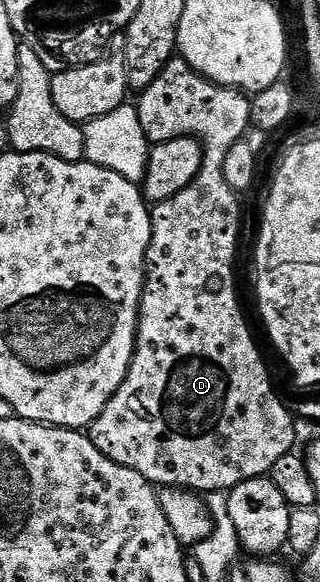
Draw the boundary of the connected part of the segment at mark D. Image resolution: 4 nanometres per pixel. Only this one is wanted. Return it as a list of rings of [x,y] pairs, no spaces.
[[[174,59],[163,67],[163,71],[150,83],[146,89],[140,90],[139,99],[136,98],[135,104],[137,106],[137,114],[139,115],[139,123],[143,127],[145,136],[149,138],[150,142],[160,143],[162,141],[170,141],[171,139],[179,139],[180,137],[196,137],[203,147],[203,163],[199,175],[195,175],[195,179],[187,187],[183,187],[183,191],[179,191],[179,195],[175,195],[166,201],[158,201],[152,206],[151,212],[153,214],[153,230],[151,231],[151,243],[149,250],[145,256],[145,294],[141,297],[141,309],[137,312],[137,345],[133,348],[133,358],[131,359],[131,367],[127,371],[127,379],[123,379],[123,383],[119,387],[119,391],[115,391],[115,395],[111,399],[111,403],[107,403],[107,407],[103,411],[103,415],[99,415],[99,419],[95,419],[95,423],[90,425],[87,430],[87,436],[91,443],[95,443],[95,447],[99,447],[99,451],[103,451],[103,455],[107,455],[107,459],[111,459],[115,463],[119,463],[123,467],[127,467],[131,471],[139,471],[139,475],[143,475],[143,479],[147,479],[155,487],[172,487],[175,489],[187,489],[196,491],[201,495],[208,495],[211,493],[219,493],[233,489],[239,483],[243,483],[247,479],[255,479],[256,477],[263,477],[269,474],[271,467],[275,467],[275,462],[283,459],[283,455],[294,452],[295,445],[293,440],[296,439],[297,433],[293,430],[293,417],[289,414],[287,406],[281,402],[279,394],[273,390],[273,381],[269,378],[269,369],[265,366],[265,361],[261,358],[261,353],[257,350],[257,345],[253,342],[253,333],[249,330],[249,325],[245,322],[245,313],[241,310],[241,301],[237,298],[237,277],[233,274],[233,264],[237,261],[237,240],[241,237],[241,205],[237,202],[239,197],[238,190],[232,189],[227,183],[227,175],[223,175],[223,163],[227,160],[227,151],[231,151],[231,147],[235,147],[235,143],[239,143],[246,136],[245,133],[251,129],[250,121],[252,119],[252,107],[250,105],[250,98],[242,93],[239,89],[232,89],[226,85],[217,85],[213,81],[208,81],[207,78],[202,77],[201,74],[195,73],[193,68],[180,59]]]

